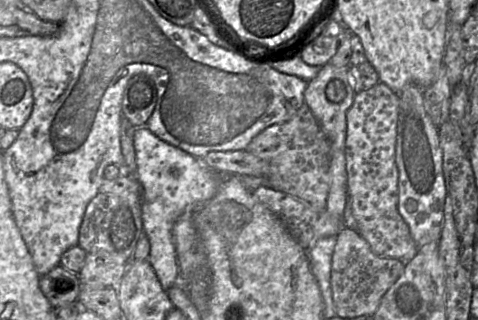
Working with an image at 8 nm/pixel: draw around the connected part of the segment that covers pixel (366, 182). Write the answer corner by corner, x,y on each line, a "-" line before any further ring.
384,83
355,94
352,106
347,111
345,140
348,196
357,232
368,242
372,251
380,256
411,261
419,247
410,234
410,229
398,212
398,178
396,165
396,139
399,98

